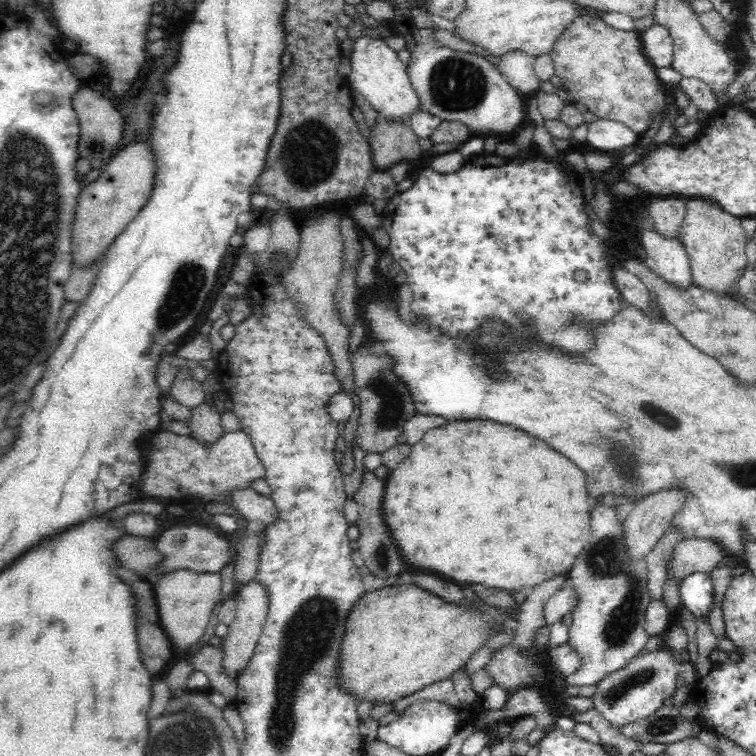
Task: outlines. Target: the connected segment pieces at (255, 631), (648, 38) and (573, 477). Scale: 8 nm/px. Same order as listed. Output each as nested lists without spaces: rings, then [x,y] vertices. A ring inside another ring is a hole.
[[[255,579],[244,584],[234,595],[237,600],[237,613],[235,619],[230,623],[227,635],[222,638],[220,646],[224,658],[222,658],[222,669],[230,678],[238,678],[247,668],[254,655],[255,646],[263,631],[263,624],[268,614],[269,594],[263,586],[257,584]]]
[[[652,25],[640,32],[641,48],[647,61],[656,69],[671,66],[673,40],[665,26]]]
[[[468,420],[468,422],[452,422],[442,428],[430,429],[422,440],[411,445],[412,452],[396,469],[390,471],[385,480],[385,493],[380,504],[385,525],[389,536],[396,543],[397,549],[407,569],[420,570],[436,574],[444,580],[454,580],[456,584],[480,584],[492,586],[493,589],[506,590],[515,593],[522,586],[536,586],[541,582],[558,575],[566,575],[572,568],[573,562],[579,557],[580,551],[588,542],[590,534],[591,511],[588,507],[588,491],[586,475],[578,470],[566,456],[552,450],[546,442],[536,436],[528,436],[514,426],[504,426],[488,420]]]

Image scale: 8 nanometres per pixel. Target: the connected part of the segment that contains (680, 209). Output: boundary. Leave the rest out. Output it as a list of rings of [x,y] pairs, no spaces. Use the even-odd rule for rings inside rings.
[[[655,196],[647,208],[651,227],[664,239],[678,237],[678,230],[686,217],[686,198]]]

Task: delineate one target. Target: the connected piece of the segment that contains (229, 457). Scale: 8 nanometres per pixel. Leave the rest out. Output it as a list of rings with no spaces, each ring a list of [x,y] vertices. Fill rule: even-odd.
[[[158,430],[154,436],[146,440],[147,470],[140,482],[142,493],[148,498],[169,500],[170,504],[182,504],[189,501],[202,500],[208,503],[229,503],[229,495],[234,489],[245,489],[258,478],[265,478],[265,468],[256,455],[253,442],[242,430],[225,432],[214,444],[205,448],[189,435],[177,435],[171,431]]]

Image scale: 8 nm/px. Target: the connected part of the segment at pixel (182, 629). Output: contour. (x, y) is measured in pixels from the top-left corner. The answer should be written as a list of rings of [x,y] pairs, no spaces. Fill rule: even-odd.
[[[175,570],[158,577],[152,582],[153,593],[159,614],[159,626],[171,644],[171,650],[184,652],[203,636],[205,626],[210,622],[210,616],[222,598],[222,583],[220,573],[197,573],[191,570]]]

